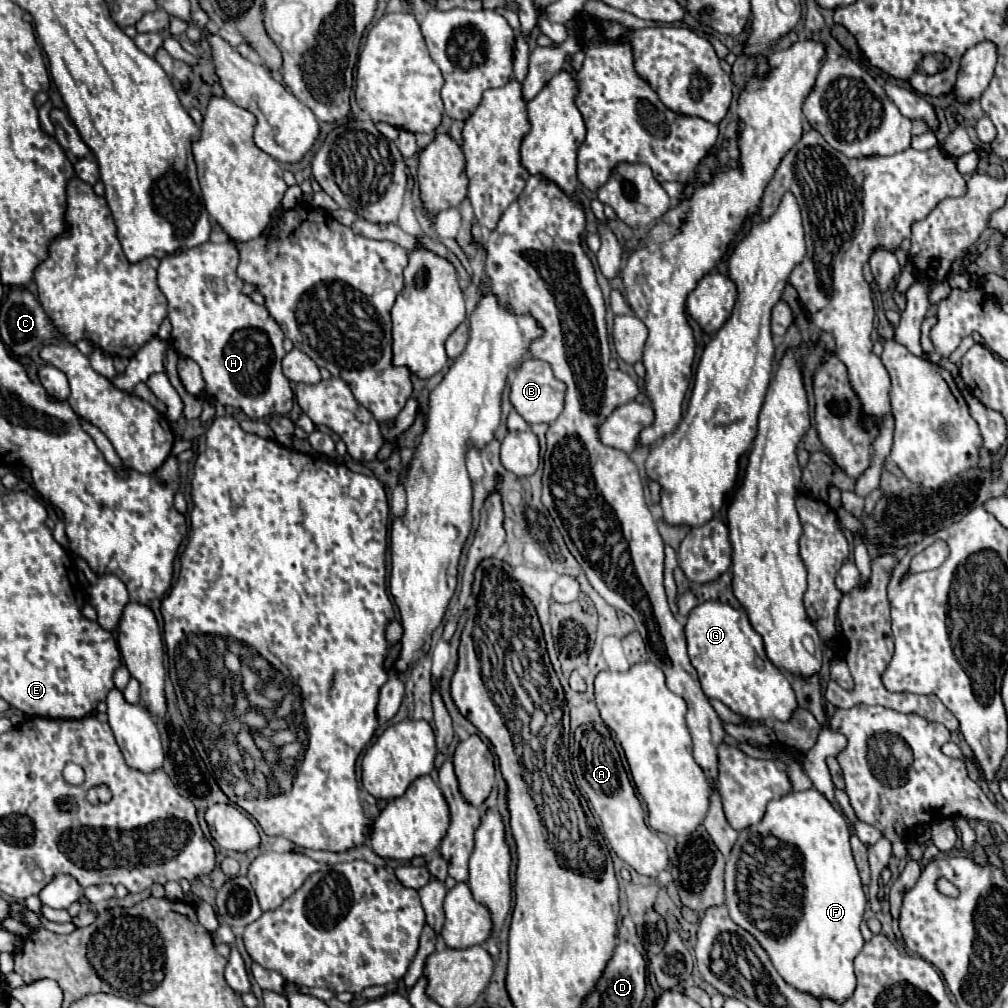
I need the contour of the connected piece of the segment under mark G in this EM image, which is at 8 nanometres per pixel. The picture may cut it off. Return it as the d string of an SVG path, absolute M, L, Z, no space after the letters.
M704 602L696 606L684 626L690 662L698 672L708 698L718 698L732 712L750 720L788 722L796 712L796 696L788 678L770 664L762 636L754 632L744 610L734 610L724 602Z

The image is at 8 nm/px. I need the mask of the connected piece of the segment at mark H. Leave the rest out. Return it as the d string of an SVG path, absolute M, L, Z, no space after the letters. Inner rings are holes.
M204 242L160 260L158 286L168 300L172 348L200 366L206 382L202 398L242 408L254 420L288 414L292 410L292 390L280 368L286 354L282 348L284 334L266 308L242 294L236 264L238 250L228 242Z

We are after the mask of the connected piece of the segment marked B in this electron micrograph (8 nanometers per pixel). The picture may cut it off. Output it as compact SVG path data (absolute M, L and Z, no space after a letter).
M523 360L518 367L509 374L510 404L516 408L516 412L528 422L528 424L542 424L542 422L554 422L562 412L562 396L564 396L564 384L554 380L554 374L546 362L540 360Z

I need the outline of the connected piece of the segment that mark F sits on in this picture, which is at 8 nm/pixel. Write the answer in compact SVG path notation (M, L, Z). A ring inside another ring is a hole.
M814 788L772 800L760 824L738 834L730 858L726 860L725 904L730 918L750 932L786 984L798 992L808 992L818 1002L846 1002L856 990L854 956L864 940L860 922L864 920L866 896L850 850L850 832L844 816Z

